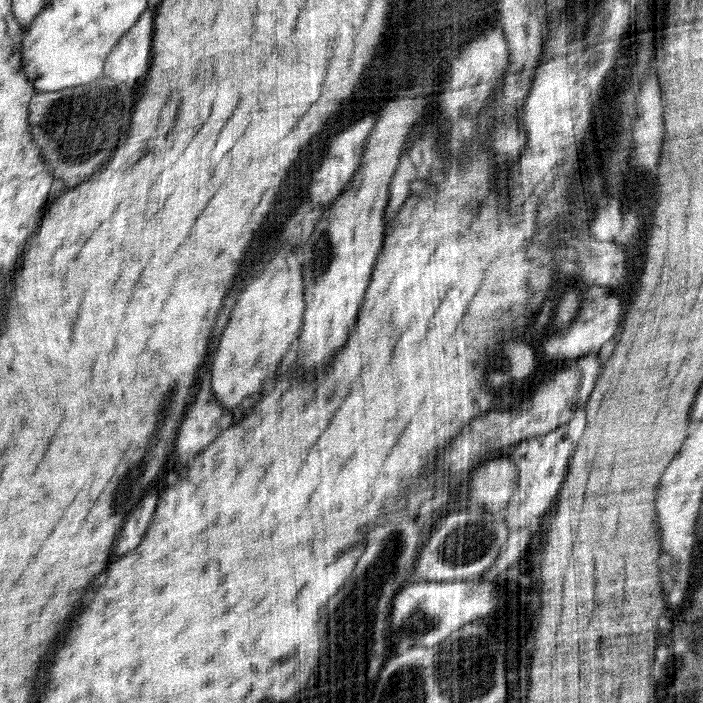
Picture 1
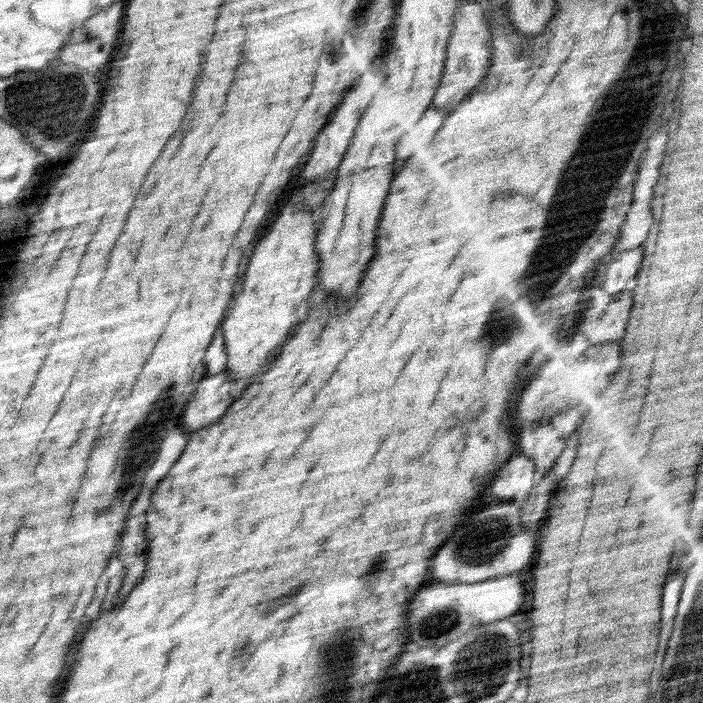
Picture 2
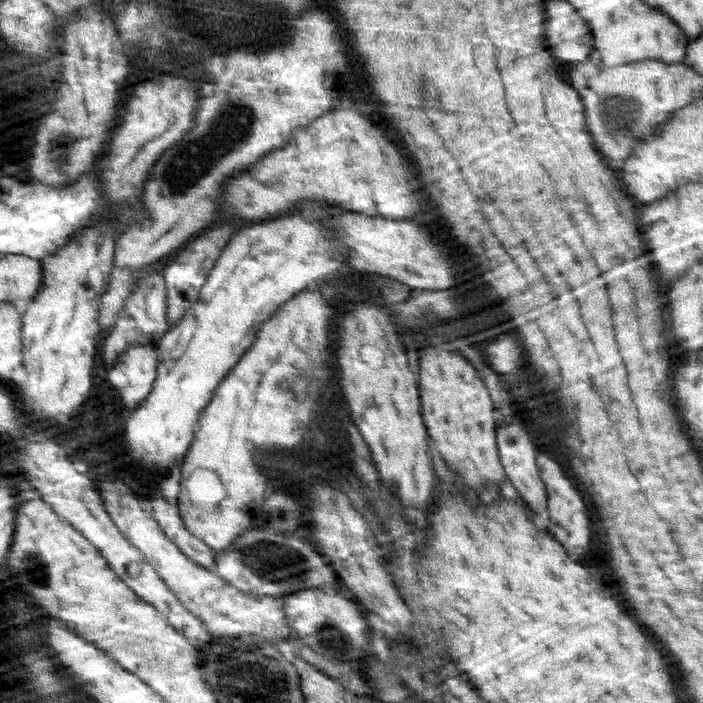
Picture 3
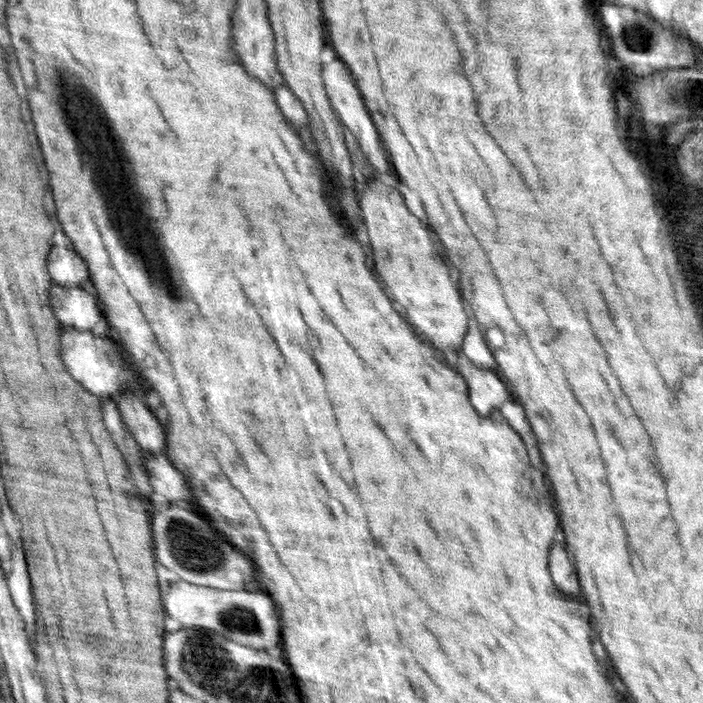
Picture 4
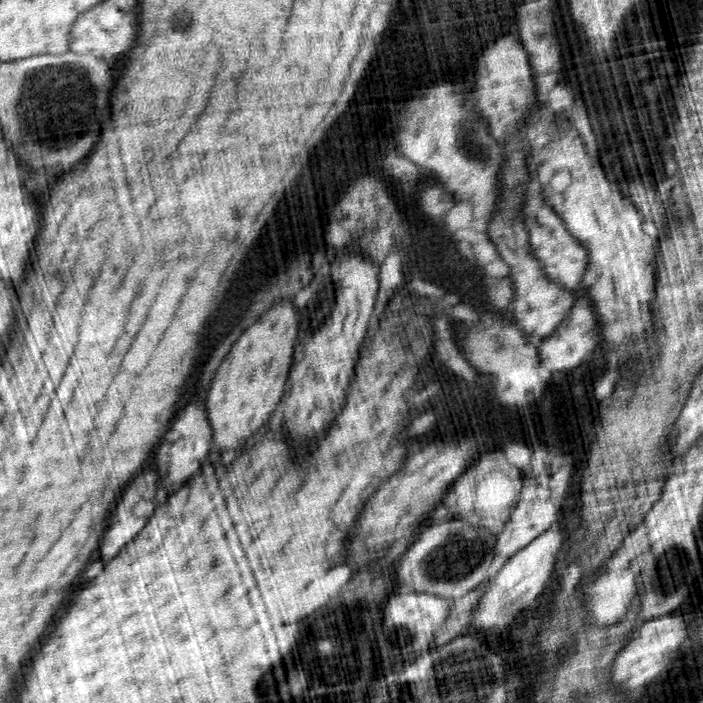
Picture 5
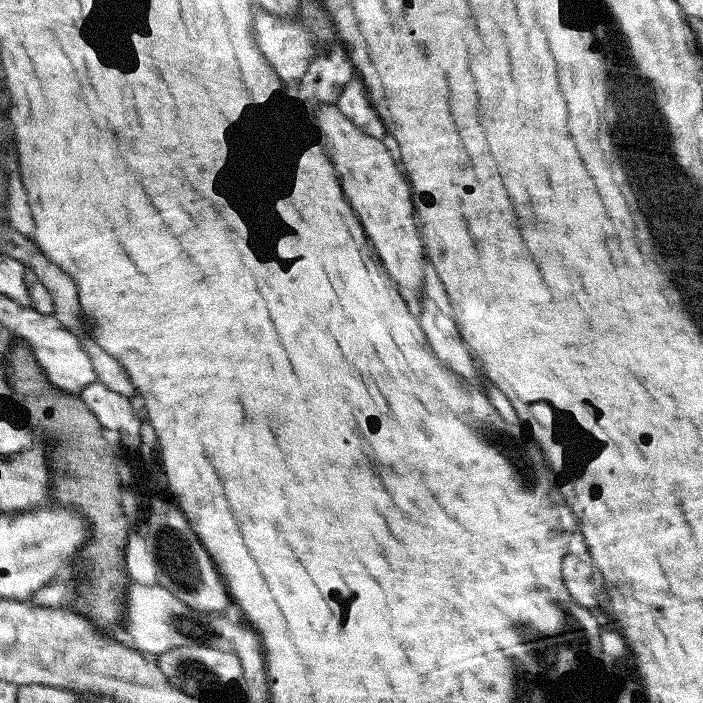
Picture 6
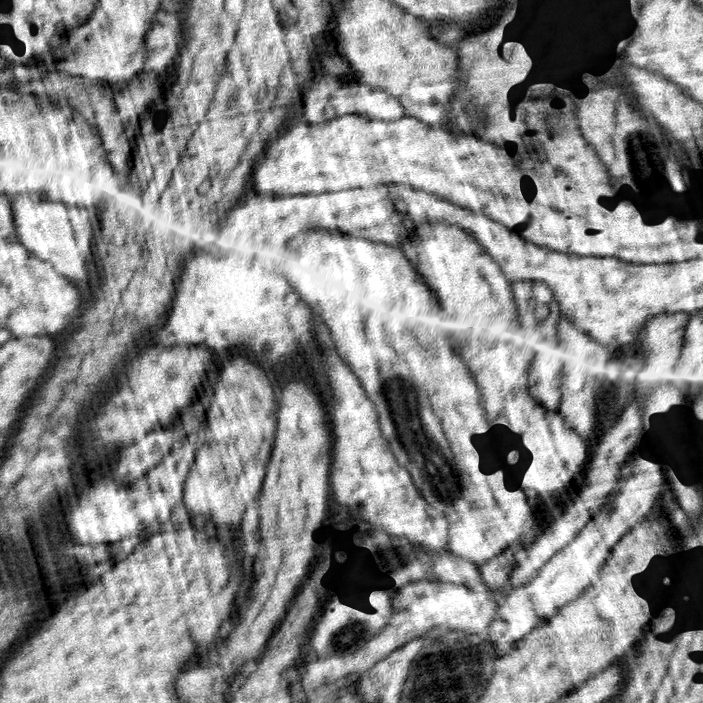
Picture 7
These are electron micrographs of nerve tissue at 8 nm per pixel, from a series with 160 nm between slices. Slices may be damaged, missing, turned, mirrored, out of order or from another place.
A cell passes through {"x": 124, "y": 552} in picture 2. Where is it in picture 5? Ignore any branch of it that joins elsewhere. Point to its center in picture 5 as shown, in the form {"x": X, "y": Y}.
{"x": 133, "y": 510}

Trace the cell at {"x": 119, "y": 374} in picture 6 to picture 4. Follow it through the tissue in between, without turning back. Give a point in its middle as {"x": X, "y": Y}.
{"x": 143, "y": 426}

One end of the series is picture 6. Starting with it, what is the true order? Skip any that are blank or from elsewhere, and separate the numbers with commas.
6, 4, 2, 1, 5, 3, 7

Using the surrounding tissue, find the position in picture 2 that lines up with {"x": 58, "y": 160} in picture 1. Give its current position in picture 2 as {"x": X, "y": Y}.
{"x": 45, "y": 147}

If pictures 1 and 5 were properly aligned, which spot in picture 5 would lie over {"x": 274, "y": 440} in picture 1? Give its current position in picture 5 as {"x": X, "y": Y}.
{"x": 275, "y": 447}

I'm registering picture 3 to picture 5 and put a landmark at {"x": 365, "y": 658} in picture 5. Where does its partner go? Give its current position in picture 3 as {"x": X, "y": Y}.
{"x": 346, "y": 660}

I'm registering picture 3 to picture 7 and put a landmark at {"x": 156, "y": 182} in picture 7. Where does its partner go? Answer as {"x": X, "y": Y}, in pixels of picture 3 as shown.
{"x": 562, "y": 183}

